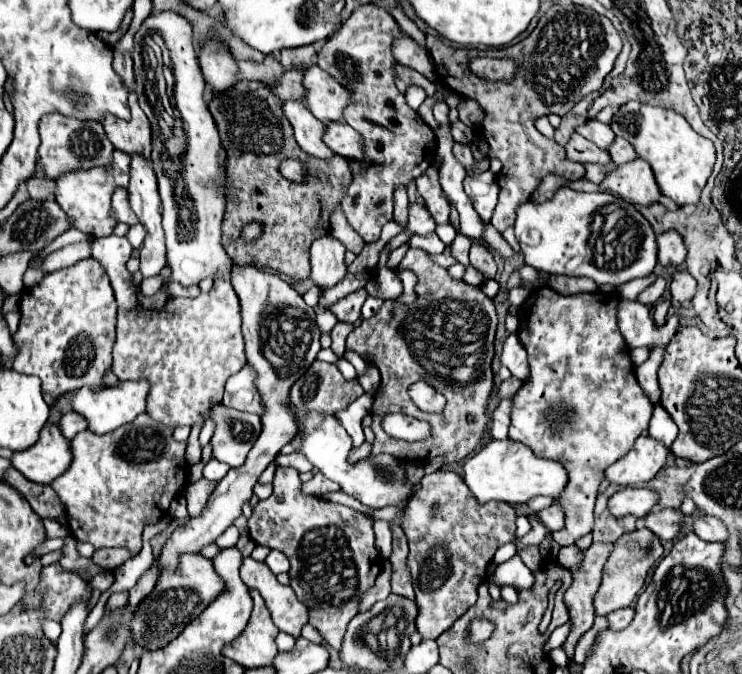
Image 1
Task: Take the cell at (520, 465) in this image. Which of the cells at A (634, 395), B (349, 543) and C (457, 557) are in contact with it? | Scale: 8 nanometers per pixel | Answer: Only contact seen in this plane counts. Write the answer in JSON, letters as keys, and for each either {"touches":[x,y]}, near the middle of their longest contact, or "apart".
{"A":{"touches":[545,458]},"B":"apart","C":{"touches":[475,496]}}

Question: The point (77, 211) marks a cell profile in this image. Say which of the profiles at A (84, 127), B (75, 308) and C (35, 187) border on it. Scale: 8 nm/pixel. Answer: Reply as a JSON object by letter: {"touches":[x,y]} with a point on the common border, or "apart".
{"A":{"touches":[89,168]},"B":"apart","C":{"touches":[55,189]}}

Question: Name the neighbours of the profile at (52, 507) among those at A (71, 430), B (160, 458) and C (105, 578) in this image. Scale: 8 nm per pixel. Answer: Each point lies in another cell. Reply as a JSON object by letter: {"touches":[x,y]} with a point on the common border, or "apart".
{"A":"apart","B":{"touches":[58,498]},"C":"apart"}

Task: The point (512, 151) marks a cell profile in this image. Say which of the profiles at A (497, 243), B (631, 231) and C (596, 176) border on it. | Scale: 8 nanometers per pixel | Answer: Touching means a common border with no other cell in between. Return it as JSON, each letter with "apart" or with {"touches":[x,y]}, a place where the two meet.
{"A":{"touches":[495,228]},"B":{"touches":[516,209]},"C":{"touches":[585,170]}}

